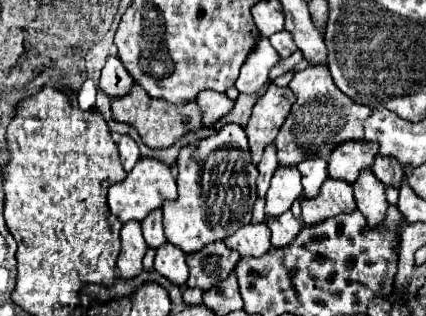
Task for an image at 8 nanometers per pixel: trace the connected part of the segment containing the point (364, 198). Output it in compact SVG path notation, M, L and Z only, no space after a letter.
M370 168L362 170L360 176L352 182L356 206L366 214L370 226L378 226L382 218L386 216L386 196L384 196L384 184L378 182L374 172Z

